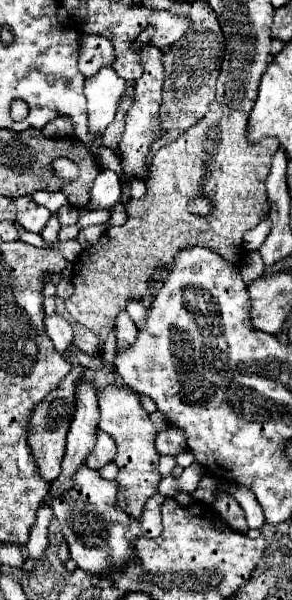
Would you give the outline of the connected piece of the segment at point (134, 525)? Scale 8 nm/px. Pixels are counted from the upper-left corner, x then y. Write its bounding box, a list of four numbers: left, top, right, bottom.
[52,465,166,573]

